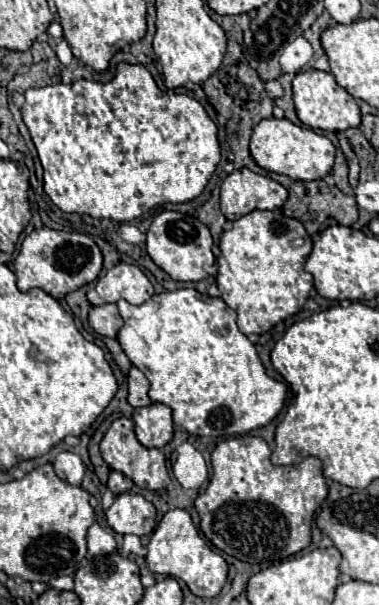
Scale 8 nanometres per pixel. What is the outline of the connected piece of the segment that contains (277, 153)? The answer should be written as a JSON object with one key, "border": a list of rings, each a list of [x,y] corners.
{"border":[[[269,117],[269,119],[259,121],[253,129],[249,151],[251,151],[253,161],[259,167],[273,171],[273,173],[287,175],[297,181],[323,179],[331,171],[333,161],[335,161],[335,147],[323,133],[317,133],[309,127],[299,127],[285,117],[283,119]]]}

